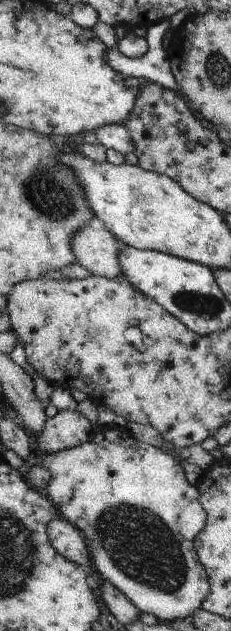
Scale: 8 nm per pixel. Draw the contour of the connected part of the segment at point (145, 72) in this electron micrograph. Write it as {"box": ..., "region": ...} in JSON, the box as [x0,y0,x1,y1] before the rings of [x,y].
{"box":[104,20,214,132],"region":[[[159,20],[158,23],[154,23],[154,25],[147,25],[147,35],[145,39],[149,44],[149,51],[144,55],[144,57],[140,57],[138,59],[132,59],[125,57],[118,48],[108,48],[106,51],[106,55],[104,55],[104,61],[106,61],[106,65],[110,65],[118,75],[122,75],[124,78],[134,77],[134,78],[144,78],[153,83],[158,83],[158,85],[162,85],[162,87],[166,87],[166,89],[172,89],[178,94],[178,97],[182,99],[186,103],[186,106],[190,111],[192,111],[193,115],[200,121],[200,125],[207,130],[214,132],[212,129],[212,123],[208,121],[204,115],[199,111],[199,109],[192,104],[186,97],[185,93],[182,91],[179,86],[178,81],[175,79],[174,71],[171,70],[170,66],[170,57],[167,56],[166,49],[162,45],[162,39],[164,35],[166,35],[166,31],[171,29],[171,23],[168,20]]]}

